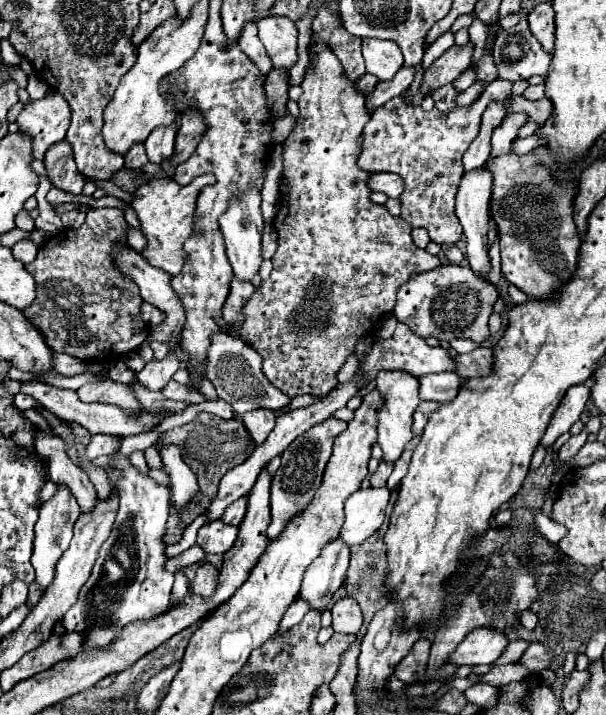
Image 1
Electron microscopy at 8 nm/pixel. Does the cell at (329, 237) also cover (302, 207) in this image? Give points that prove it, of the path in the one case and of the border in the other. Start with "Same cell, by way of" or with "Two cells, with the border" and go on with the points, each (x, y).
Same cell, by way of (309, 224), (302, 221)

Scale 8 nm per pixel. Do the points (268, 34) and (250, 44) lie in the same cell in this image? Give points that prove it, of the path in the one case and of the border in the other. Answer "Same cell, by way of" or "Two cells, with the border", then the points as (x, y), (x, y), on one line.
Two cells, with the border (256, 23), (259, 40), (263, 43), (264, 49), (267, 51), (274, 67)

